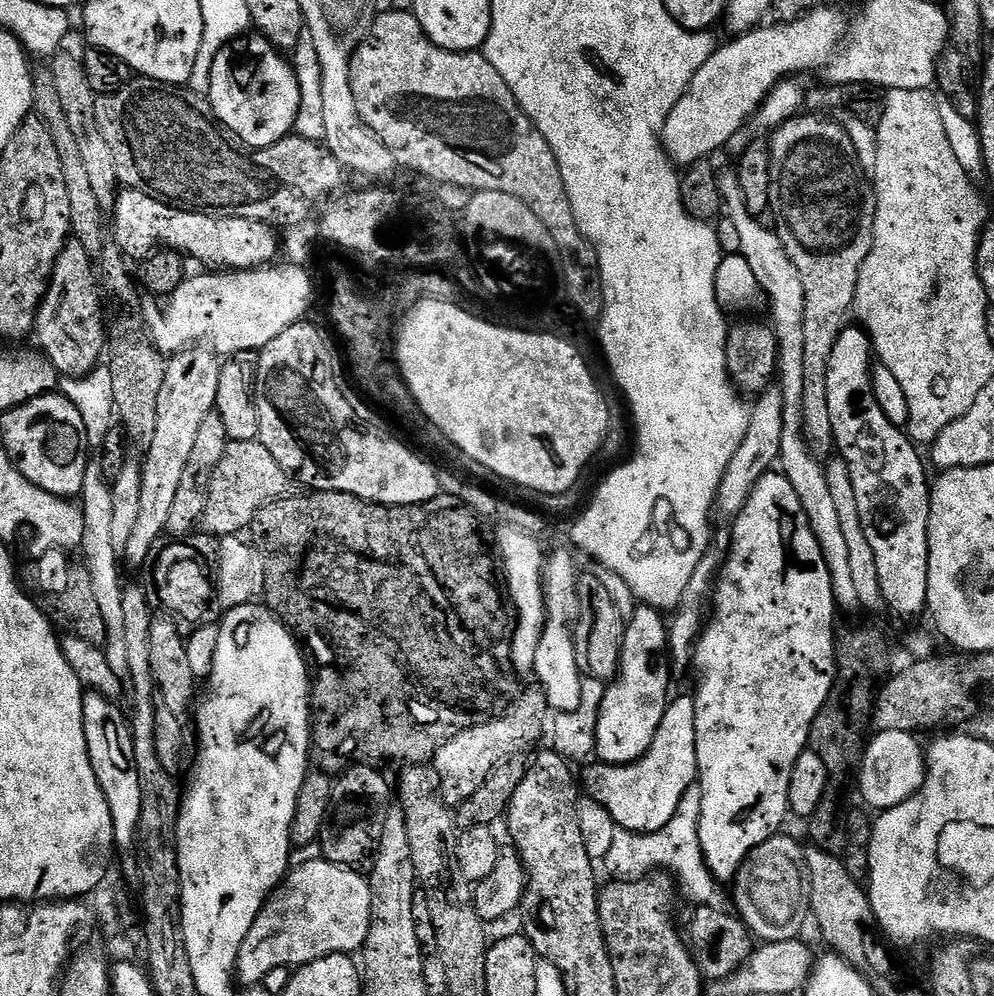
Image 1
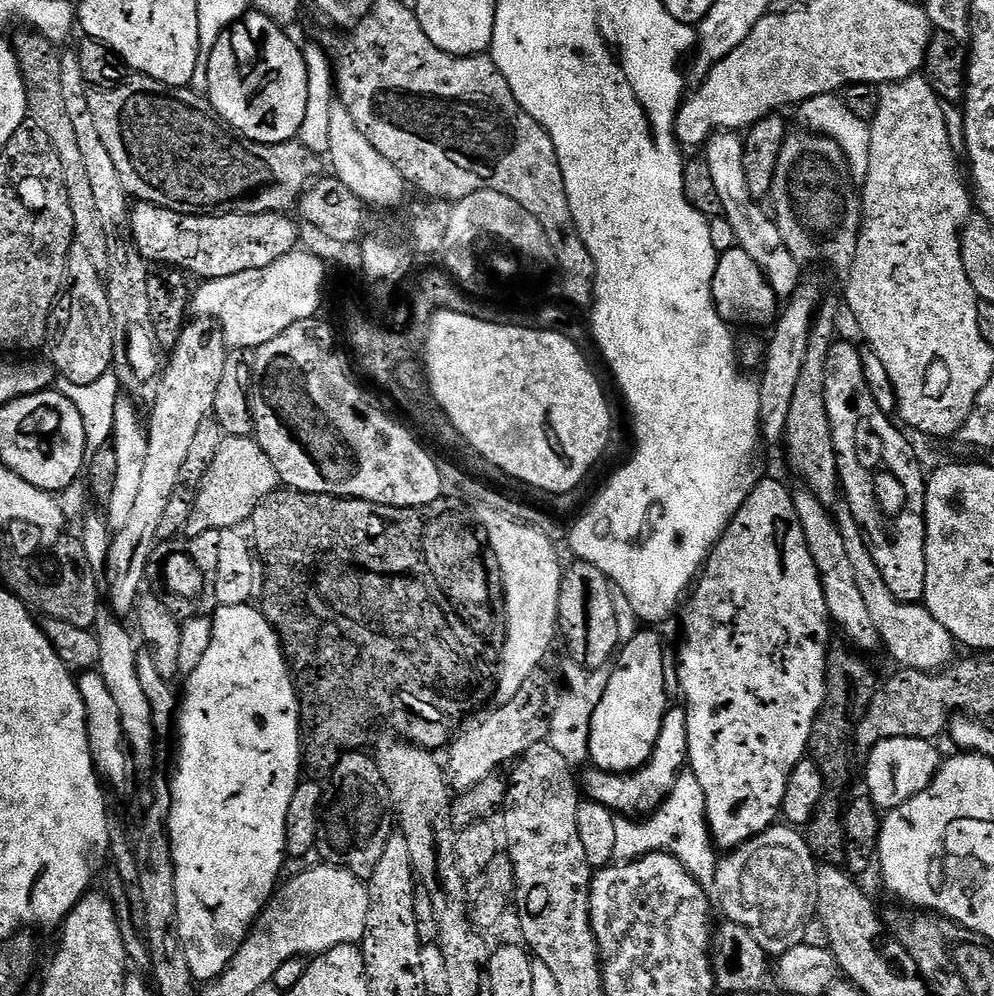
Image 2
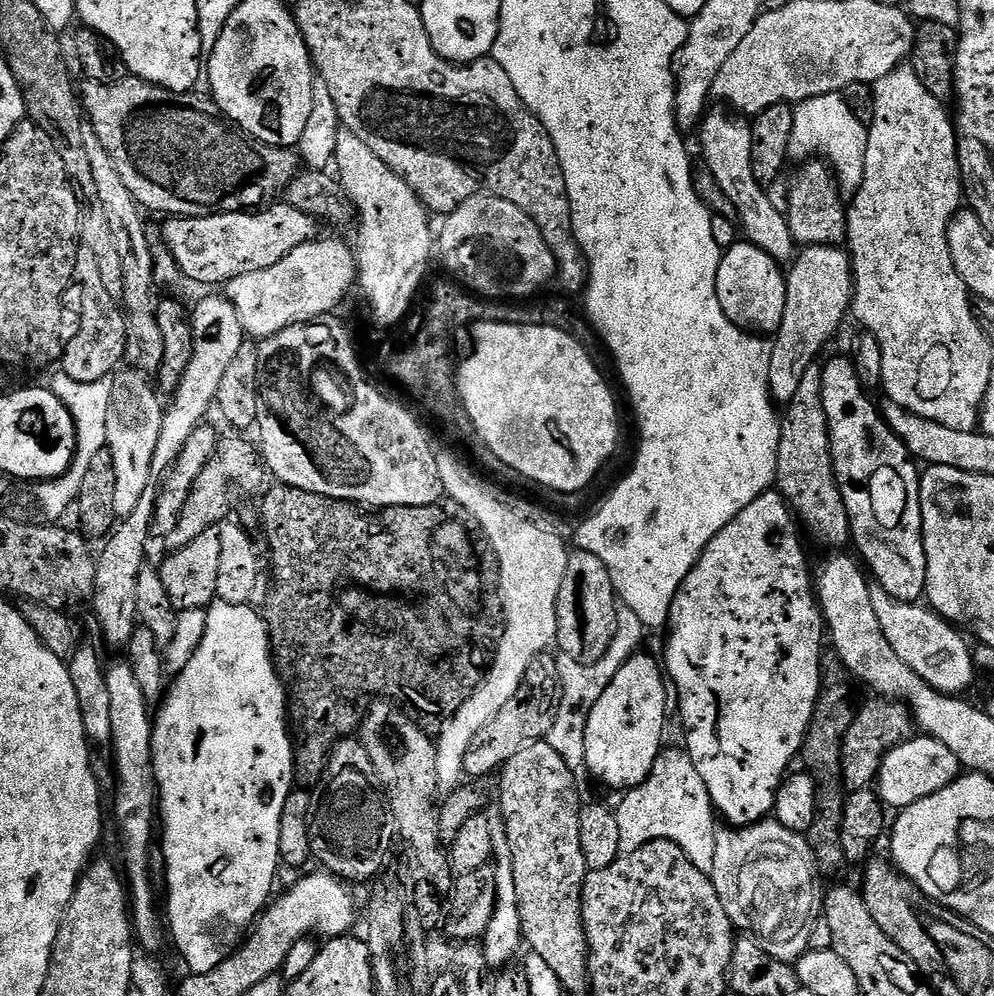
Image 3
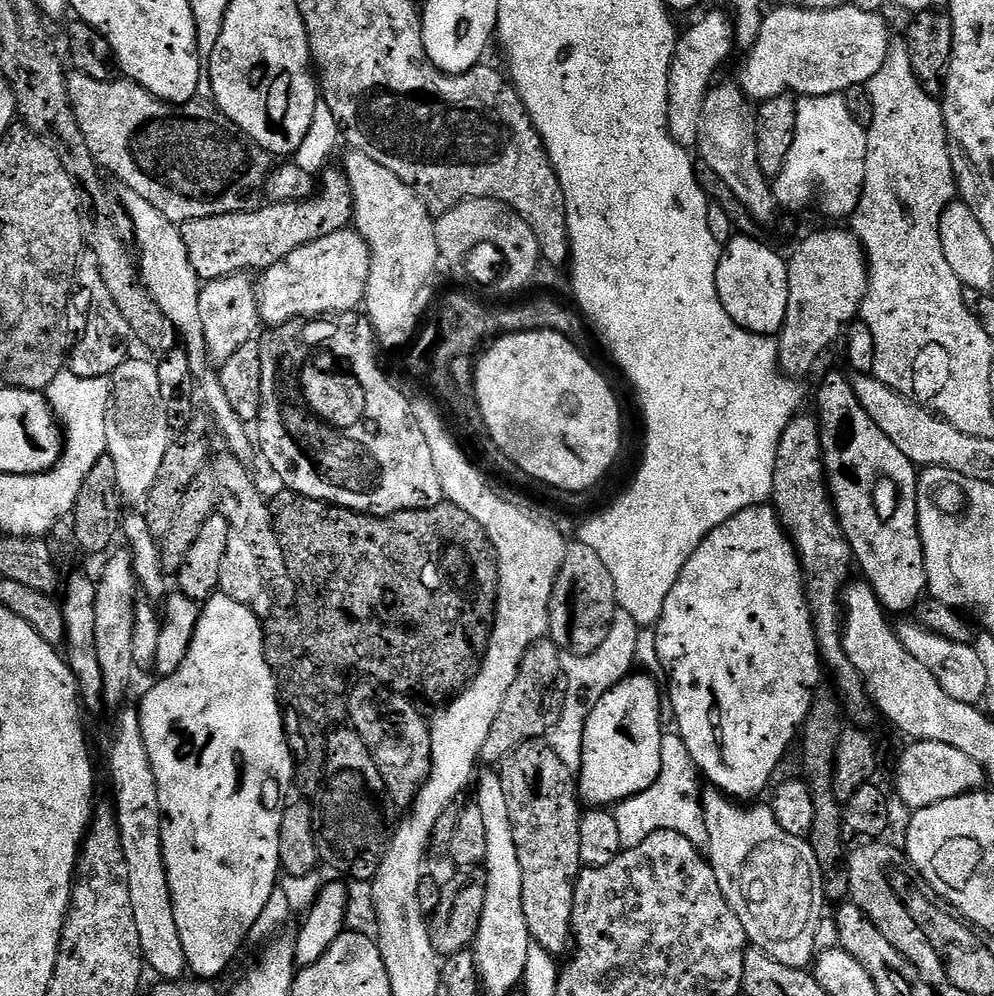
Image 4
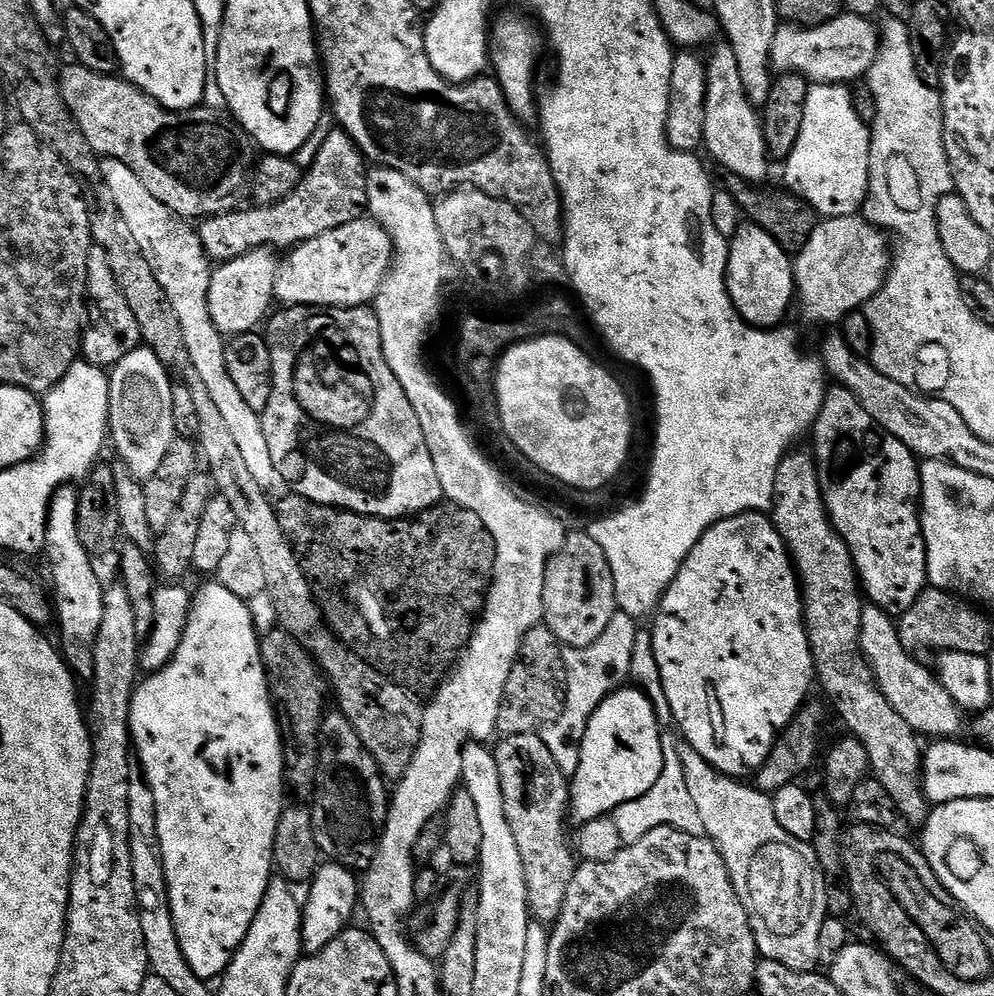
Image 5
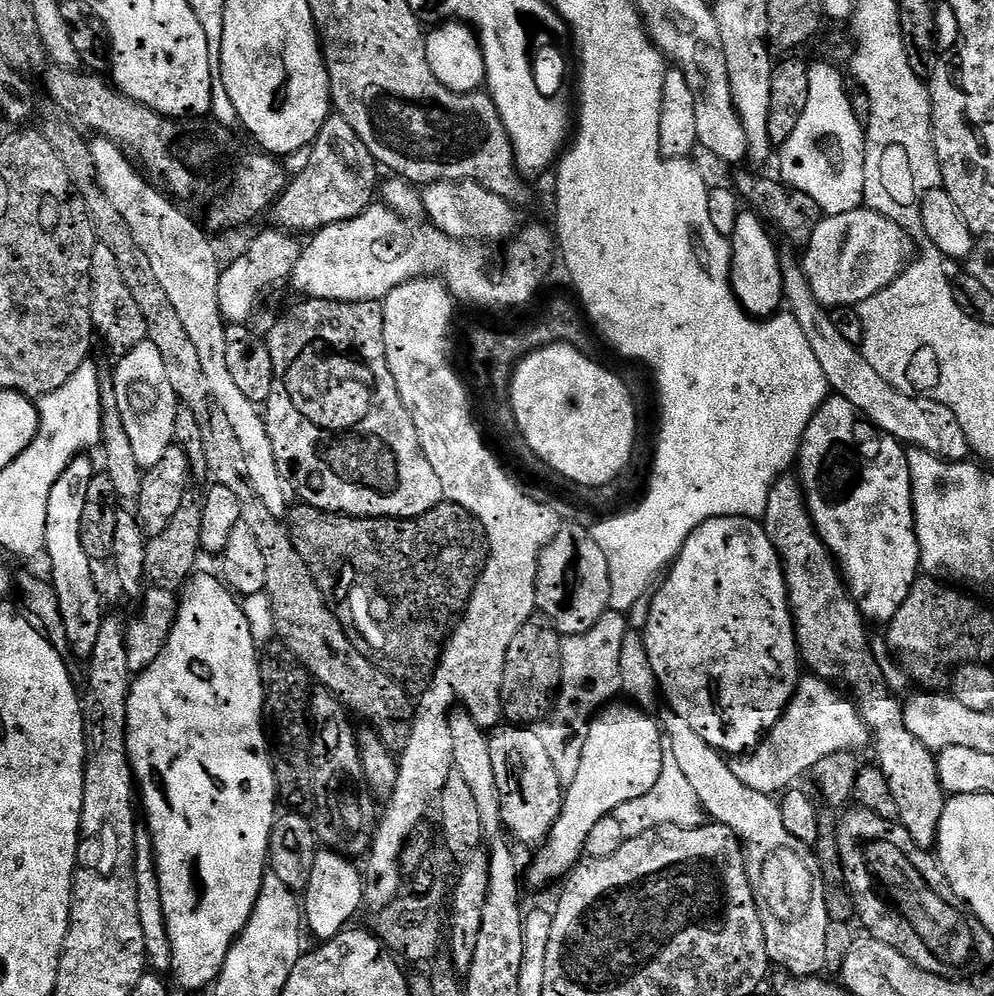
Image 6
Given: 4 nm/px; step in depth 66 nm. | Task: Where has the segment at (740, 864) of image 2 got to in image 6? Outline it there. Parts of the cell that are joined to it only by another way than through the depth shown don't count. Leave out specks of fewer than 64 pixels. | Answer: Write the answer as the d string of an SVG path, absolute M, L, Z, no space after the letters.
M662 712L659 713L658 723L666 747L674 750L674 759L678 761L694 794L698 794L698 802L707 819L726 826L742 845L744 869L756 908L760 911L769 961L791 976L820 976L825 971L829 919L824 897L824 875L820 873L815 851L786 834L780 805L773 797L742 786L721 753L704 744L676 712Z

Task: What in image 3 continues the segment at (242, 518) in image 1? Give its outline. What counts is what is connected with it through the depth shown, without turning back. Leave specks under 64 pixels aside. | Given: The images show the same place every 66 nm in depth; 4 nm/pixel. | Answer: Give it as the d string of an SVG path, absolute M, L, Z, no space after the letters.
M228 434L219 441L216 446L216 455L198 474L198 482L194 482L194 490L190 490L190 498L186 498L186 506L182 506L182 518L178 518L178 526L170 530L166 538L168 552L182 550L182 546L190 546L202 530L217 527L221 522L229 519L228 511L232 508L232 484L236 488L241 488L244 492L259 493L265 487L264 476L266 468L262 463L262 457L257 445L248 440L243 440L243 435Z

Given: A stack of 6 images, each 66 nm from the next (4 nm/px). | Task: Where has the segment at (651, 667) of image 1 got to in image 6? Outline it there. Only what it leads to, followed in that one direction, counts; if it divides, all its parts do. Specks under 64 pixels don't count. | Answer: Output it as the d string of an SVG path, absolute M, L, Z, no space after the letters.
M623 703L617 708L605 707L589 726L578 772L566 788L560 816L537 851L541 852L526 868L527 883L529 880L536 888L551 880L563 881L574 867L572 840L584 841L586 834L590 834L590 829L602 822L602 818L613 815L626 802L634 802L634 798L642 798L654 790L662 774L662 754L666 744L659 723L649 713L631 703Z

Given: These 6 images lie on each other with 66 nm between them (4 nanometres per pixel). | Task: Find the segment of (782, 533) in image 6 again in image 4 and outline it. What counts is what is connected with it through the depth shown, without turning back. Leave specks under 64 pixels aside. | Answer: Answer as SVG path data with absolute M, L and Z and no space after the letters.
M798 414L786 426L780 439L778 454L774 462L774 486L771 503L780 513L780 522L788 537L796 545L796 554L800 558L800 568L804 571L804 592L808 596L808 608L812 612L812 625L816 627L816 645L820 651L820 662L825 669L832 671L834 687L844 705L845 713L853 716L855 723L868 726L874 717L874 705L864 687L864 679L854 670L854 662L846 658L844 649L844 606L842 597L844 585L849 583L848 571L854 568L852 548L848 544L846 534L840 525L840 517L836 515L836 505L832 503L832 494L828 491L828 481L824 474L824 455L820 445L820 422L815 415Z

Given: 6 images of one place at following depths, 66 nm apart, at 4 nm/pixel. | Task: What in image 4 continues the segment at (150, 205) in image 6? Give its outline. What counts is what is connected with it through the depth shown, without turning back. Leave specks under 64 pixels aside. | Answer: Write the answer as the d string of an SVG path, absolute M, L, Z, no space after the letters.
M121 187L120 200L124 203L124 210L132 222L132 232L136 235L138 251L138 267L148 293L154 298L154 302L166 314L166 318L176 328L176 335L182 341L184 352L190 358L190 370L193 381L198 382L202 389L202 400L212 411L220 432L224 435L227 451L235 456L248 458L252 448L254 452L254 436L248 433L249 425L234 414L234 406L226 399L226 390L222 390L220 377L213 361L208 355L206 346L206 334L202 334L202 318L198 318L198 298L202 281L197 276L194 266L190 266L190 254L186 254L186 242L180 233L181 225L174 223L162 210L150 206L142 194L134 194L129 188Z

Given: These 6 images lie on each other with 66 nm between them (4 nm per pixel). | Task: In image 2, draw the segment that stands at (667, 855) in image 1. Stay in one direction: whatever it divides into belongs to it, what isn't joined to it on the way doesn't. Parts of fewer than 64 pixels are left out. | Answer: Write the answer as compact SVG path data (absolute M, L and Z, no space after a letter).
M691 770L680 773L670 794L655 812L643 818L618 818L614 822L614 830L616 832L614 854L617 861L636 860L639 856L651 852L668 852L679 858L682 866L686 866L688 873L705 890L715 885L718 852L708 831L706 794L702 794L702 785L698 783L698 778Z

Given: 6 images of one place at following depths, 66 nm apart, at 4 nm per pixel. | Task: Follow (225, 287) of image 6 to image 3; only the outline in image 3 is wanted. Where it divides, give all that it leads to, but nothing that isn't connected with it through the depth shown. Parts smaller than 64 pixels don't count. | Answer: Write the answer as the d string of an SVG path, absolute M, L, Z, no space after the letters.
M223 295L208 296L200 300L190 312L192 325L192 357L182 374L182 382L176 395L164 409L162 434L158 438L158 450L152 463L153 477L160 478L171 472L176 464L178 454L182 454L182 446L190 439L190 434L205 419L208 407L216 404L218 386L234 359L234 354L246 343L246 333L240 325L238 310Z

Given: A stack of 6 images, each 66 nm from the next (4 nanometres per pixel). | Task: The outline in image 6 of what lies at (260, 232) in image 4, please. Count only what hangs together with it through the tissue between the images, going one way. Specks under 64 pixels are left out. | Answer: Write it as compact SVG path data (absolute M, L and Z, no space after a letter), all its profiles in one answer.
M339 114L328 117L311 144L310 162L302 174L291 177L280 199L272 205L270 216L276 219L275 227L289 234L315 234L320 229L352 220L368 209L378 196L376 159L366 150L366 142L354 134L354 126Z

